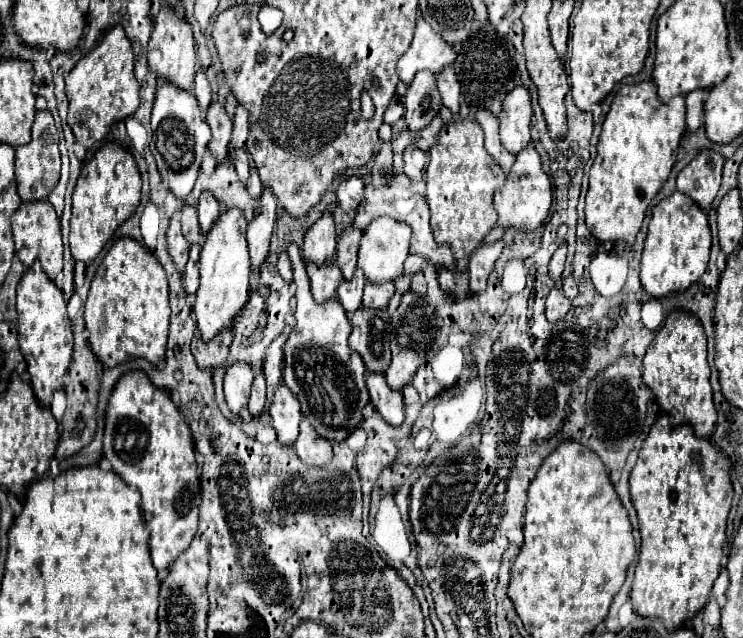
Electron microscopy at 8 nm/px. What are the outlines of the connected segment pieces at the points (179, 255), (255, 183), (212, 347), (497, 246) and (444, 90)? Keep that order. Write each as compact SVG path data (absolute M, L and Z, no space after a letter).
M174 215L170 219L170 227L168 227L168 251L170 251L178 271L184 271L184 267L186 267L188 249L190 249L190 243L186 241L186 237L180 229L180 217Z
M250 169L250 177L248 177L246 185L248 185L248 191L252 193L252 197L254 197L254 199L260 199L262 183L260 183L260 179L258 179L258 175L256 175L256 169Z
M220 331L220 335L216 335L216 339L210 339L208 343L204 343L204 339L200 339L200 335L196 333L192 341L192 353L196 357L198 367L206 369L222 365L228 357L230 343L232 343L232 331Z
M498 239L492 245L480 245L470 257L470 291L480 293L486 289L488 273L494 269L494 263L504 247L504 241Z
M448 65L444 67L444 71L440 71L440 77L438 79L438 89L440 89L440 95L442 95L442 105L446 105L452 115L456 117L458 115L458 105L460 105L460 83L456 79L456 73L454 73L454 67Z

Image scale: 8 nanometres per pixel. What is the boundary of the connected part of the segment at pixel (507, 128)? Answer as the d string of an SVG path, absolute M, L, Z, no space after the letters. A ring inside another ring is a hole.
M518 85L512 91L508 91L498 119L502 145L514 155L520 153L530 143L530 121L532 121L530 91L524 85Z

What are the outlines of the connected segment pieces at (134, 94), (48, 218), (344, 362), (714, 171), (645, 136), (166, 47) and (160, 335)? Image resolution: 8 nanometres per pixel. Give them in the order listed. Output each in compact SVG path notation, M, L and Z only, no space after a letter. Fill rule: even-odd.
M120 25L112 27L104 39L86 53L66 79L68 97L68 125L78 143L92 149L102 141L110 127L134 115L140 105L140 83L134 77L134 53L132 45Z
M48 201L22 203L18 211L12 215L12 235L16 243L16 255L20 257L20 261L26 267L40 261L46 275L52 281L56 281L58 273L62 271L62 235L60 235L60 221L54 213L54 207Z
M290 245L288 255L294 267L296 283L296 327L288 335L284 347L284 383L294 391L300 401L302 415L310 419L320 437L330 441L346 439L362 421L362 409L370 401L366 387L366 367L360 353L348 347L350 321L338 299L316 303L310 293L306 263L300 257L300 247Z
M716 151L698 153L678 175L678 191L688 195L696 205L708 209L720 189L724 159Z
M652 81L622 85L602 125L598 155L590 169L586 227L598 241L634 243L648 205L670 177L684 135L684 97L662 103Z
M168 3L160 5L160 11L154 19L152 39L148 43L148 65L160 79L176 83L180 89L192 89L196 75L196 43L192 37L190 23L178 13L180 7L172 7Z
M118 239L98 267L84 305L84 321L94 355L108 369L128 359L146 359L158 365L166 353L168 319L168 281L156 255L138 241Z

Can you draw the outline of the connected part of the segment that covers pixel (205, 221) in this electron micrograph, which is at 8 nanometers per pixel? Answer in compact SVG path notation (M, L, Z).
M204 191L200 195L200 203L198 203L198 217L200 217L200 227L202 227L202 235L206 235L206 231L214 225L214 219L220 213L220 207L216 203L216 199L212 197L212 193Z

